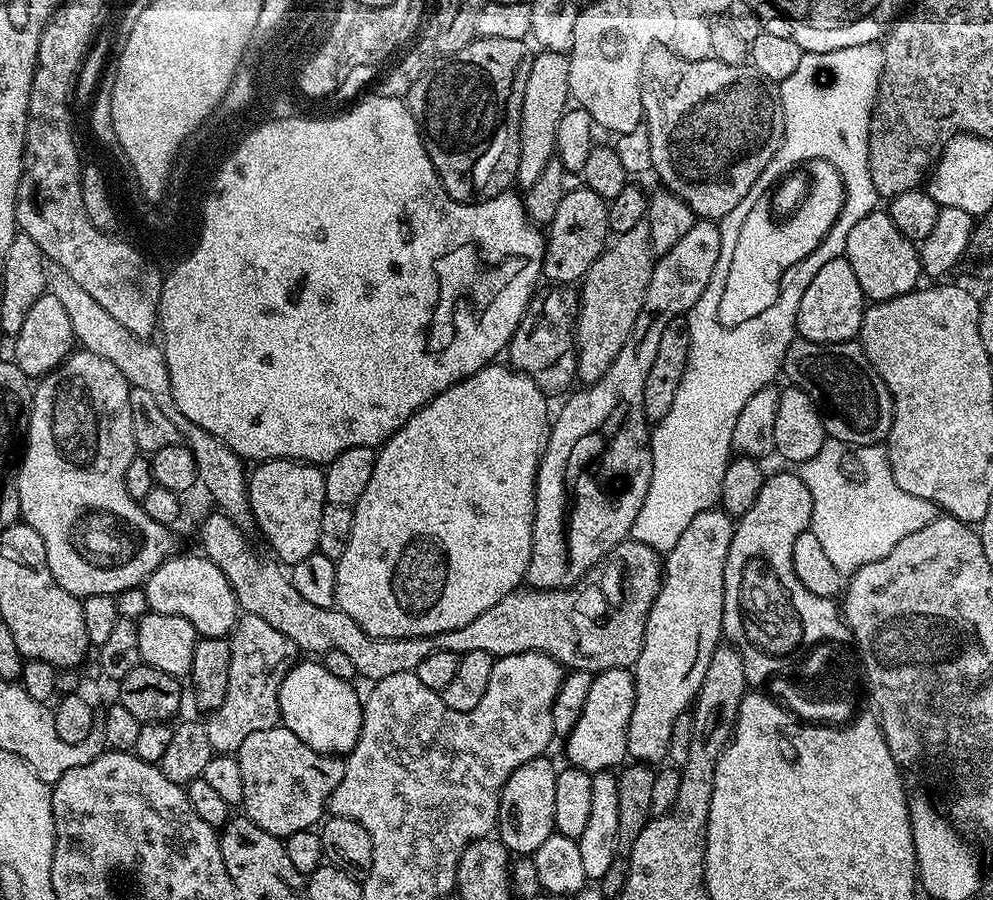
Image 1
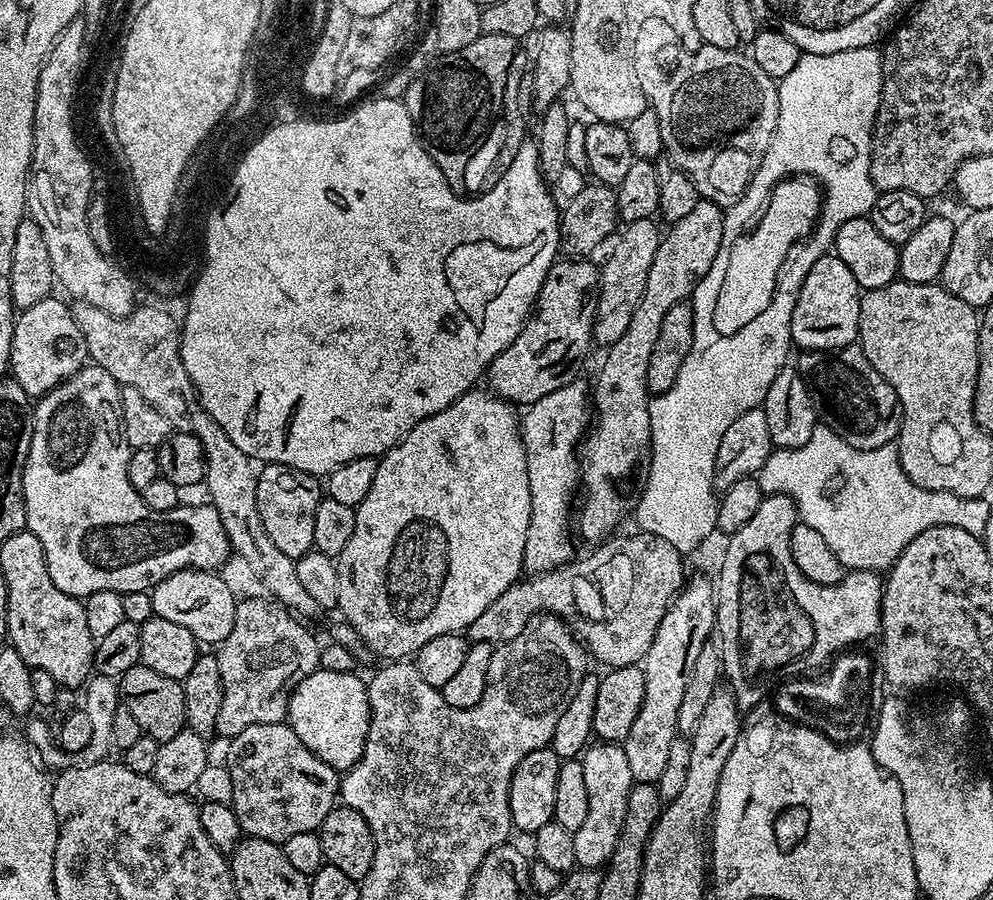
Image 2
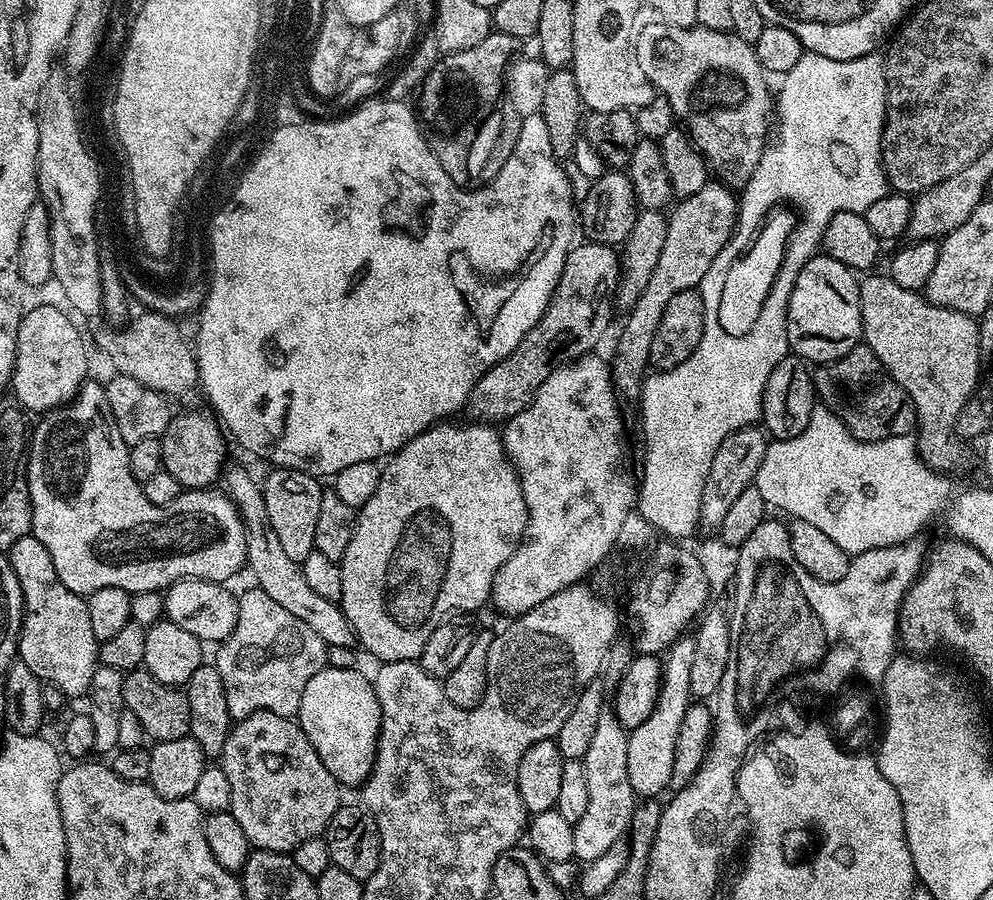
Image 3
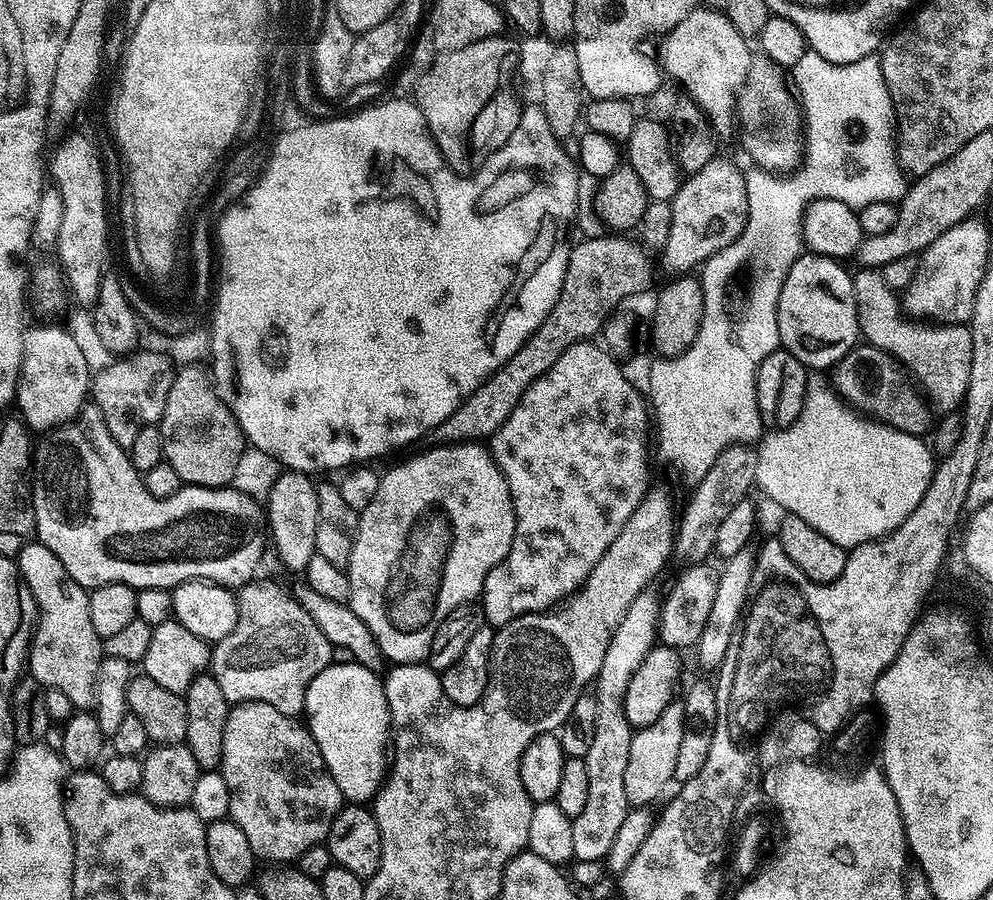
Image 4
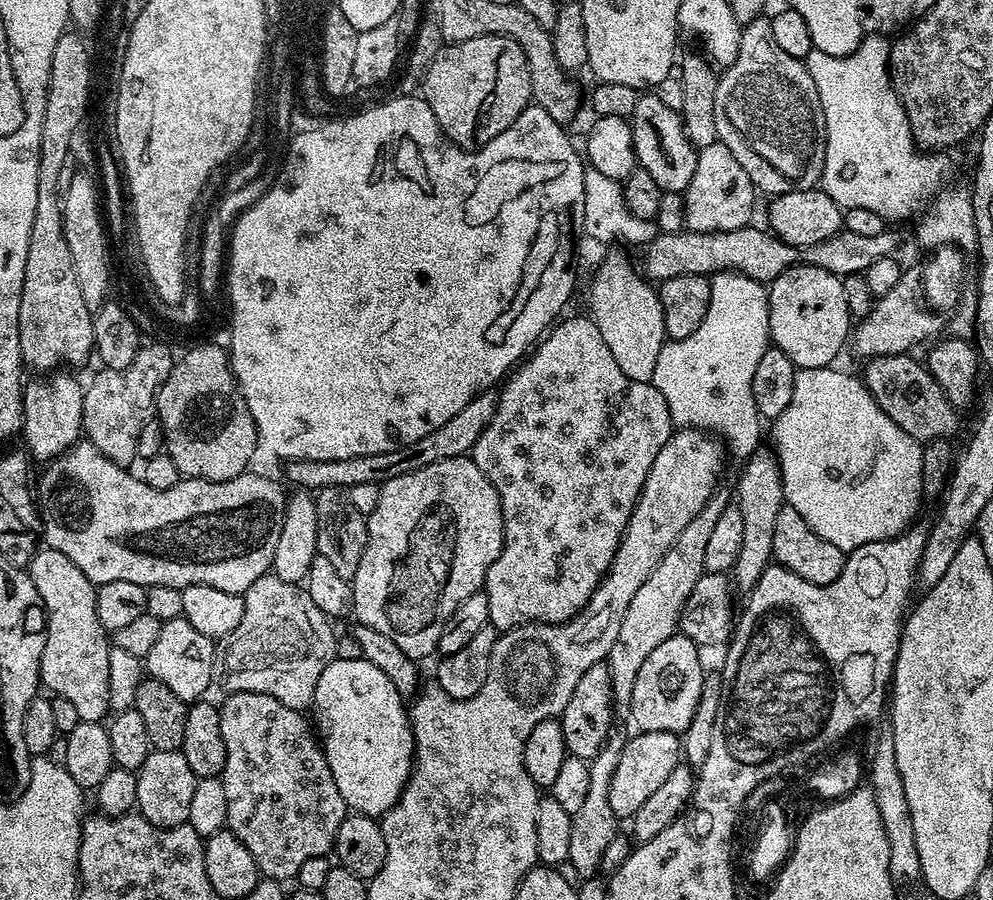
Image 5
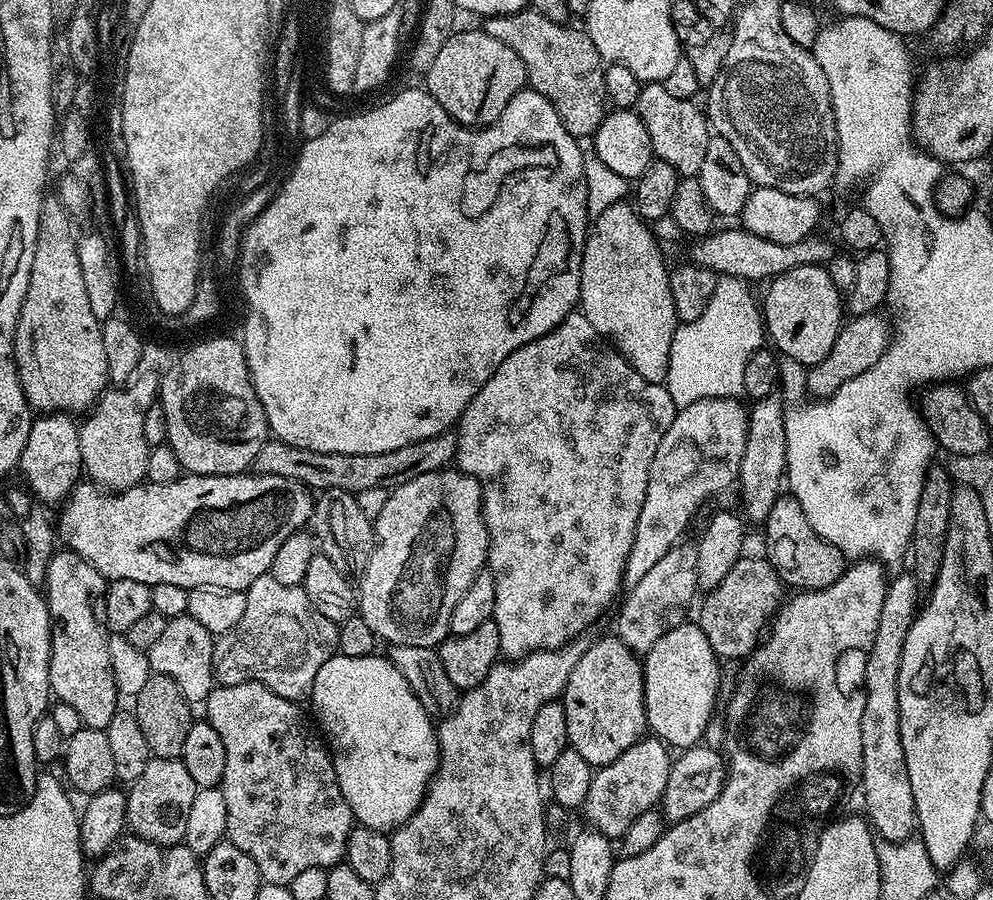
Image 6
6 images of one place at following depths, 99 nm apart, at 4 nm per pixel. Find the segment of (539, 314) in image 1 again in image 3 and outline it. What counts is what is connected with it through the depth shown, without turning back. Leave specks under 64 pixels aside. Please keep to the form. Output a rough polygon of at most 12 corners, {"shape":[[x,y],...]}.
{"shape":[[575,245],[540,321],[474,386],[499,422],[604,336],[622,260]]}

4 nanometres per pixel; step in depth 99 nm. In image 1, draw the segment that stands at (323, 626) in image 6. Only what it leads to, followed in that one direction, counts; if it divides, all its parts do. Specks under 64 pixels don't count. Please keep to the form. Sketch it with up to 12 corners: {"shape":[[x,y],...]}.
{"shape":[[241,615],[230,682],[206,727],[216,754],[281,723],[298,663],[286,634]]}

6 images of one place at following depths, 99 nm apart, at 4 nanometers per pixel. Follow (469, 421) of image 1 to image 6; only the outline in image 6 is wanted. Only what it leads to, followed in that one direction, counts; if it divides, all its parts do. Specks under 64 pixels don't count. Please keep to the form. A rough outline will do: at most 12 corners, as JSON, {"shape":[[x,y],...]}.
{"shape":[[452,466],[389,491],[358,615],[436,648],[485,567],[480,484]]}

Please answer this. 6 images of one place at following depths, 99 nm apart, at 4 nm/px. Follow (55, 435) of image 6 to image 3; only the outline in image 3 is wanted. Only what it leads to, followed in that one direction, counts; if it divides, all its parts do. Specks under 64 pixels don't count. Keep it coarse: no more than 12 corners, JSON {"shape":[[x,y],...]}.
{"shape":[[61,308],[20,317],[10,392],[28,414],[74,400],[84,340]]}

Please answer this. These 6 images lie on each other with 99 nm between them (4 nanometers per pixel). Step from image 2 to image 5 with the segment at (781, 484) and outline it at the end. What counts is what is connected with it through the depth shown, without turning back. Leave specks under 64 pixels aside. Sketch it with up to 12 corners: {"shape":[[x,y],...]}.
{"shape":[[799,369],[787,507],[847,554],[922,503],[923,447],[859,375]]}

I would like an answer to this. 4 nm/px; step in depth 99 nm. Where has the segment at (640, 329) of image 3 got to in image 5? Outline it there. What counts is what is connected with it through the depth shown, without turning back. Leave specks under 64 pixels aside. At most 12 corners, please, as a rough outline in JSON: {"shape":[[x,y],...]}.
{"shape":[[725,144],[697,151],[687,231],[753,223],[758,189]]}

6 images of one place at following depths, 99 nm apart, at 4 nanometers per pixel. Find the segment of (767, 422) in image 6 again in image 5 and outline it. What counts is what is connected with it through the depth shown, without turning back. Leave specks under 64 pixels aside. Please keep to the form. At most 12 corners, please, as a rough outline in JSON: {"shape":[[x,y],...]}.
{"shape":[[771,447],[743,461],[734,492],[742,550],[730,580],[747,594],[773,563],[786,506]]}

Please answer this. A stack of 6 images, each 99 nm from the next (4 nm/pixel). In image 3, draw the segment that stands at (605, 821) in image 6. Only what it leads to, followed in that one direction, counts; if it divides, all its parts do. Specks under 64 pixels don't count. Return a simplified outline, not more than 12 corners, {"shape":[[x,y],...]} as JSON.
{"shape":[[695,635],[662,660],[656,708],[629,731],[626,774],[656,798],[674,771],[674,742],[693,699]]}

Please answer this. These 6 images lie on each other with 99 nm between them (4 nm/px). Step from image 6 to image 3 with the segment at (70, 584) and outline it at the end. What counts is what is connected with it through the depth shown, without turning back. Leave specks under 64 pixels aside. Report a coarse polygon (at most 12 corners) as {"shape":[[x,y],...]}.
{"shape":[[46,546],[6,555],[24,599],[19,660],[65,698],[91,689],[100,645],[87,599]]}

